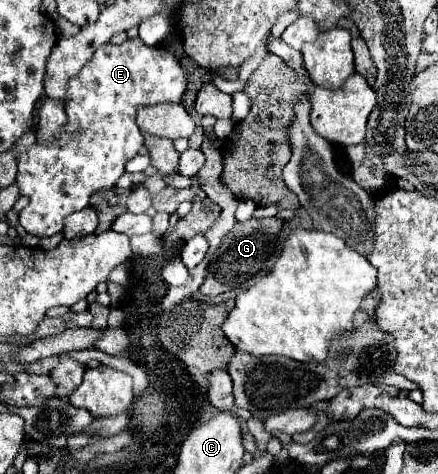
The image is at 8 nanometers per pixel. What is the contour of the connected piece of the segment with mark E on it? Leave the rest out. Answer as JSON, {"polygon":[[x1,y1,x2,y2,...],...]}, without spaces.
{"polygon":[[139,38,125,40,119,46,103,44,95,50,93,58,83,66,83,70,69,80,69,96,67,96,67,124,59,138,59,144,39,144,35,142,27,152,23,152,17,162,17,184,23,196,29,196,29,206,19,214,21,226,39,238,53,236,63,230,63,220,71,212,77,212,89,206,89,198,97,190,113,188,119,176,125,172,127,160,131,160,139,148,143,146,143,136,135,122,135,114,139,106,161,104,161,102,181,102,187,86,187,76,179,60,161,46,145,46]]}

